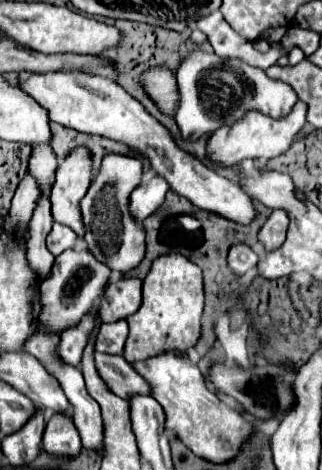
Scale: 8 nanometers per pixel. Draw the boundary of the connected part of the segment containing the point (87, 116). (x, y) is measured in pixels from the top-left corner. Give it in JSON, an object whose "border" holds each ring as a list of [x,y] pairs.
{"border":[[[36,73],[28,81],[20,81],[20,87],[30,93],[48,113],[50,121],[62,123],[82,133],[108,137],[112,141],[124,143],[146,157],[152,169],[168,181],[168,185],[190,199],[196,207],[220,213],[236,223],[248,225],[252,215],[256,215],[252,199],[242,193],[242,189],[218,175],[214,169],[204,165],[196,155],[186,153],[178,147],[170,129],[164,127],[158,119],[154,119],[140,101],[136,101],[128,91],[120,89],[120,85],[112,81],[104,81],[104,77],[90,77],[84,73]]]}

